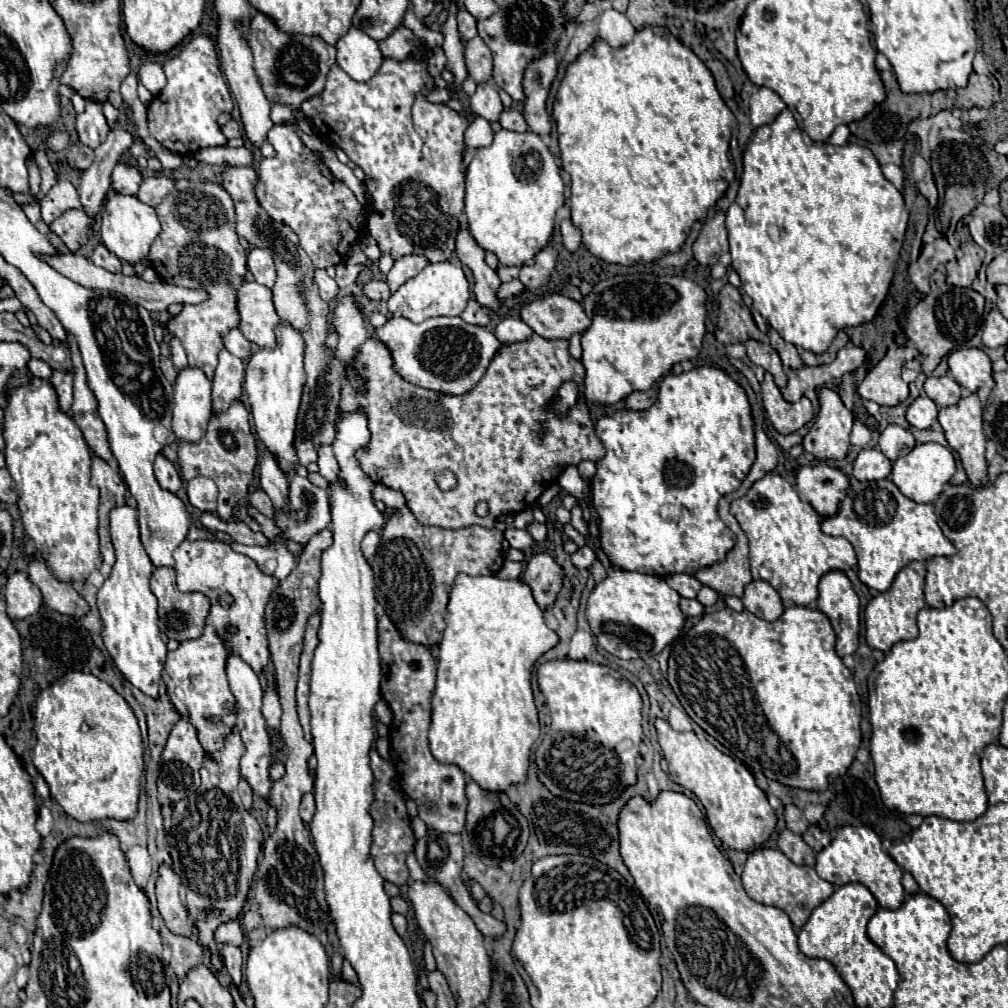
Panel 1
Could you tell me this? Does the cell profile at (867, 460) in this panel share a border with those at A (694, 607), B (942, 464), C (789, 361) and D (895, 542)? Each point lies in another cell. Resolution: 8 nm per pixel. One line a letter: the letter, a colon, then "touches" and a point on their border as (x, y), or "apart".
A: apart
B: touches (891, 469)
C: apart
D: touches (869, 480)

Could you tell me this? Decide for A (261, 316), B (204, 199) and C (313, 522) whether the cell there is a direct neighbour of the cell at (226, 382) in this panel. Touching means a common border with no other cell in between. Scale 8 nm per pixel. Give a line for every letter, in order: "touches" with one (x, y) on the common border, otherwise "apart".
A: apart
B: touches (217, 364)
C: apart

